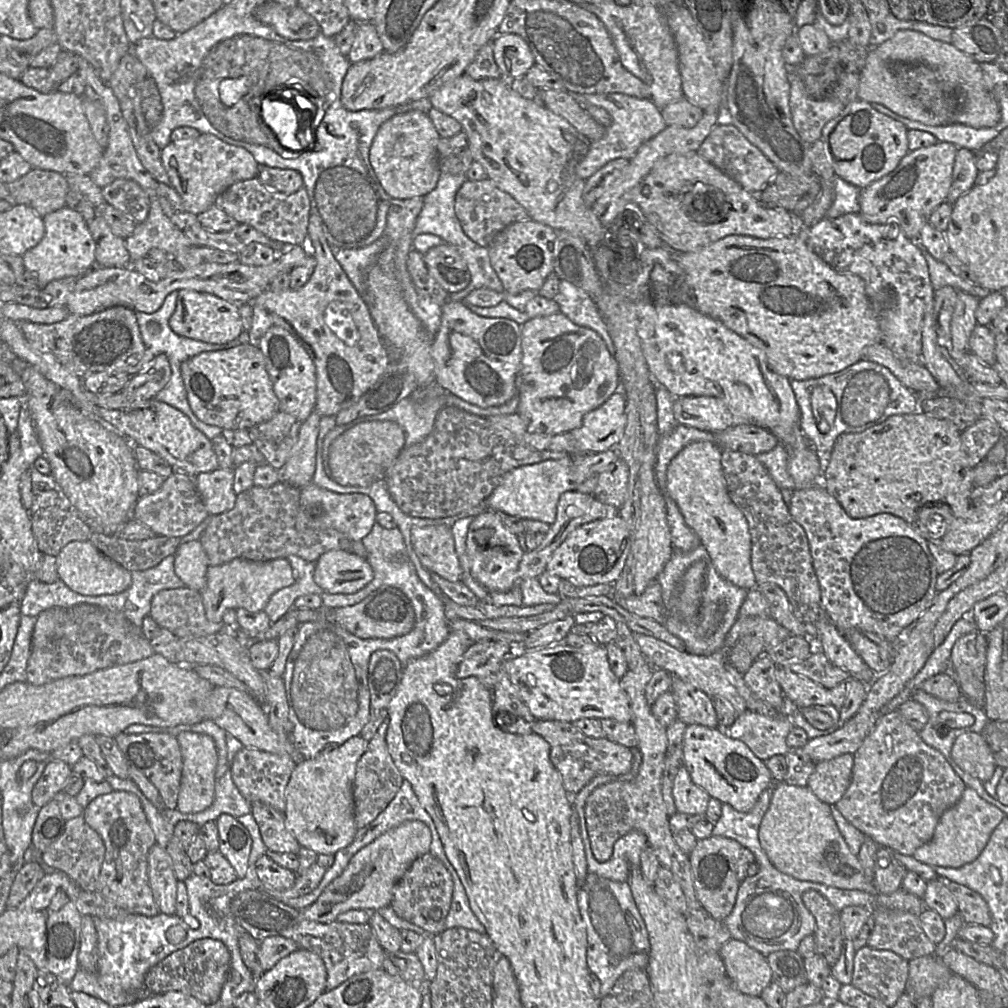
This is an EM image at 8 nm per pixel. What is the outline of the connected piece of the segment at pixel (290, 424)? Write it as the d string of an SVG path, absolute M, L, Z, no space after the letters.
M279 410L268 421L251 427L249 434L266 463L279 470L286 463L297 441L300 427L298 419Z

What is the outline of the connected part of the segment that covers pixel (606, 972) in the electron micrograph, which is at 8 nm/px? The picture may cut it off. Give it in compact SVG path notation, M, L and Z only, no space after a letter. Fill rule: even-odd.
M588 873L586 876L585 881L578 886L577 890L577 903L579 907L579 911L581 914L581 917L586 925L586 931L587 931L587 965L590 970L591 974L595 974L600 982L601 982L601 997L607 995L612 987L614 986L617 979L627 970L630 969L642 969L645 970L648 964L649 960L649 951L650 951L650 942L649 942L649 936L648 932L645 926L645 922L643 918L641 917L641 914L636 906L636 903L634 901L634 898L632 896L631 889L627 882L616 882L609 879L605 879L602 877L599 877L596 874Z

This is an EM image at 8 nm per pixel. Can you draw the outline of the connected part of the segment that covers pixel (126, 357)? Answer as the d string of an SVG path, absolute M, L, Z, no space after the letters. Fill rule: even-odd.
M125 306L110 307L91 315L70 314L66 319L52 324L30 321L18 323L33 347L52 353L65 368L79 378L104 371L124 371L132 376L155 357L143 341L136 312Z

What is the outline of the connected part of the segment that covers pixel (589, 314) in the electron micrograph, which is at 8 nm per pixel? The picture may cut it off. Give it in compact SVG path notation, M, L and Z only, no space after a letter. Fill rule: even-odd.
M560 281L558 293L553 299L562 314L576 325L594 330L603 339L610 354L615 355L615 347L605 321L586 292L567 281Z

